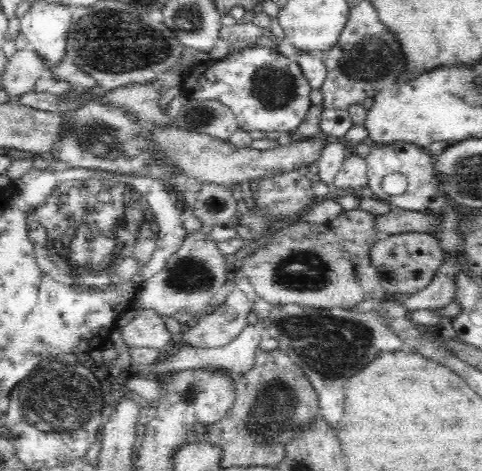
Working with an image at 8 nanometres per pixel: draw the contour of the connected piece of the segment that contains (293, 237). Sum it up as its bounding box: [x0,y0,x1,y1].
[238,208,382,310]

